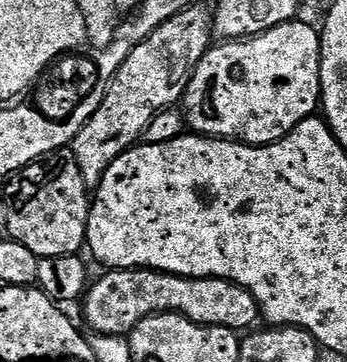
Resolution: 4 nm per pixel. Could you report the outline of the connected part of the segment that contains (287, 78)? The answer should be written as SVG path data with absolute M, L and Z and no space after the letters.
M302 18L278 24L258 36L215 43L195 66L186 87L186 123L199 136L229 138L255 146L274 144L283 140L300 122L311 119L319 111L322 102L321 65L322 38L319 29L305 24Z

